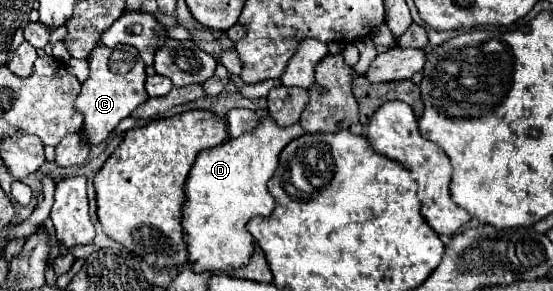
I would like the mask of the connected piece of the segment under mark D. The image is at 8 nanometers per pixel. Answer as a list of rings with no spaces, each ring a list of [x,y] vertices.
[[[258,117],[256,127],[236,139],[226,139],[222,145],[202,151],[186,181],[186,205],[182,227],[188,235],[188,253],[194,271],[220,271],[242,267],[254,251],[254,237],[246,223],[252,217],[268,215],[274,209],[274,197],[266,185],[276,171],[280,149],[304,133],[302,125],[280,127],[272,117]]]

